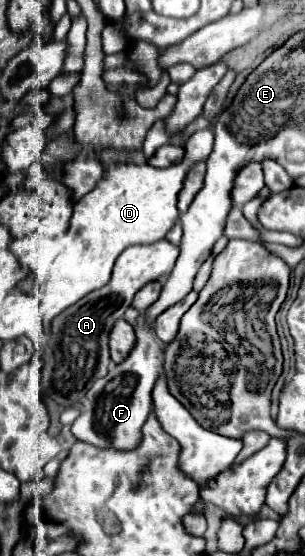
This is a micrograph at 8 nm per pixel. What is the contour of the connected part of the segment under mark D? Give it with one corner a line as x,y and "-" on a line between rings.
209,128
197,130
189,140
187,140
189,148
187,148
187,156
181,160
181,164
175,164
171,168
163,168
157,170
149,164
133,164
133,162
113,162
109,166
105,166
103,176
99,180
99,184
95,186
93,192
85,194
73,208
73,216
71,216
71,224
69,230
65,234
65,252
61,254
55,272
51,274
51,278
45,284
35,284
31,294
43,302
45,306
45,326
49,328
49,320
53,316
57,316
57,312
65,310
69,304
75,304
81,296
105,286
111,278
111,270
115,260
119,258
119,254
133,244
153,244
159,242
161,238
165,238
165,234
173,228
173,224
179,218
177,212
177,194
183,186
183,178
185,172
189,168
189,164
197,162
197,160
205,160
209,156
209,152
213,150
213,132

